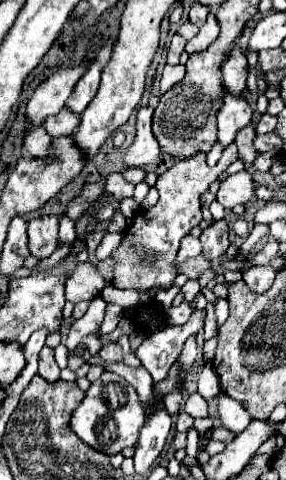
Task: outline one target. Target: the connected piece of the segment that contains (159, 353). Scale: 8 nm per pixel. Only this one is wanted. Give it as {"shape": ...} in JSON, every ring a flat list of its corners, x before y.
{"shape":[[194,309,188,323,180,327,164,327,154,335,148,333,144,337,142,345,136,349,136,357,148,369,154,383,166,379,172,363,176,361,176,357,184,347,184,341,190,335,202,331,204,323,206,323,206,309]]}

